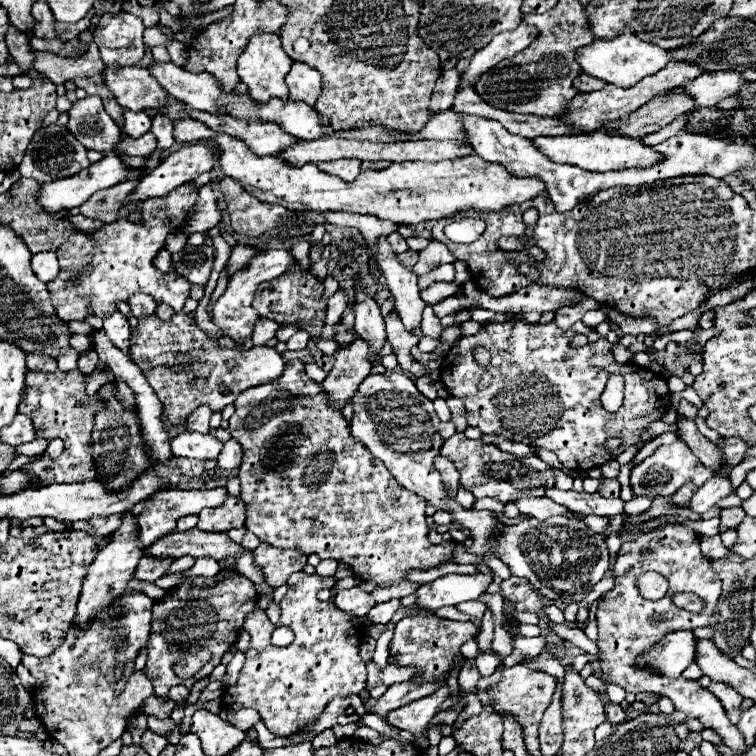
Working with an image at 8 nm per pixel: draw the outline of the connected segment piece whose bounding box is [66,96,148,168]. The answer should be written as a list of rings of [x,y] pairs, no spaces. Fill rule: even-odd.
[[[86,96],[82,100],[76,100],[72,108],[68,110],[68,130],[82,142],[88,150],[98,150],[102,154],[114,152],[126,160],[130,168],[140,168],[147,157],[130,157],[118,150],[118,142],[122,138],[122,130],[116,126],[116,122],[106,114],[102,100],[98,96]]]

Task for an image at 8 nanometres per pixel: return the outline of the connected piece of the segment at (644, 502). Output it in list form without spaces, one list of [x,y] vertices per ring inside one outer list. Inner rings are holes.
[[[634,496],[630,502],[624,504],[624,514],[628,514],[628,516],[644,514],[650,508],[652,500],[654,500],[652,496]]]

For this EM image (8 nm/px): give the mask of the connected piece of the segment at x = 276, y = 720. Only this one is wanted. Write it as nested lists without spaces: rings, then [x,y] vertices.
[[[294,572],[288,578],[288,592],[280,602],[282,616],[278,622],[278,626],[288,626],[296,634],[288,648],[278,648],[270,642],[274,624],[260,606],[246,616],[244,628],[250,632],[252,640],[238,682],[222,690],[222,704],[226,708],[254,708],[272,734],[290,736],[296,728],[316,720],[330,698],[364,690],[366,666],[360,658],[364,630],[354,624],[356,616],[348,616],[334,604],[316,598],[322,588],[332,588],[332,582],[336,582],[336,578],[308,576],[304,572]]]

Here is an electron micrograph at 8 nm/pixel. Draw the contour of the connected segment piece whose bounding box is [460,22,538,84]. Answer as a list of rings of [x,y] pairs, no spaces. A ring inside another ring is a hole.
[[[524,22],[510,32],[502,32],[498,36],[494,36],[486,48],[478,50],[472,56],[472,62],[470,62],[470,66],[464,72],[460,82],[474,84],[478,80],[478,76],[482,76],[482,72],[490,70],[494,64],[498,64],[504,58],[516,56],[518,52],[528,48],[536,36],[538,36],[538,30],[532,28],[530,24],[524,24]]]

